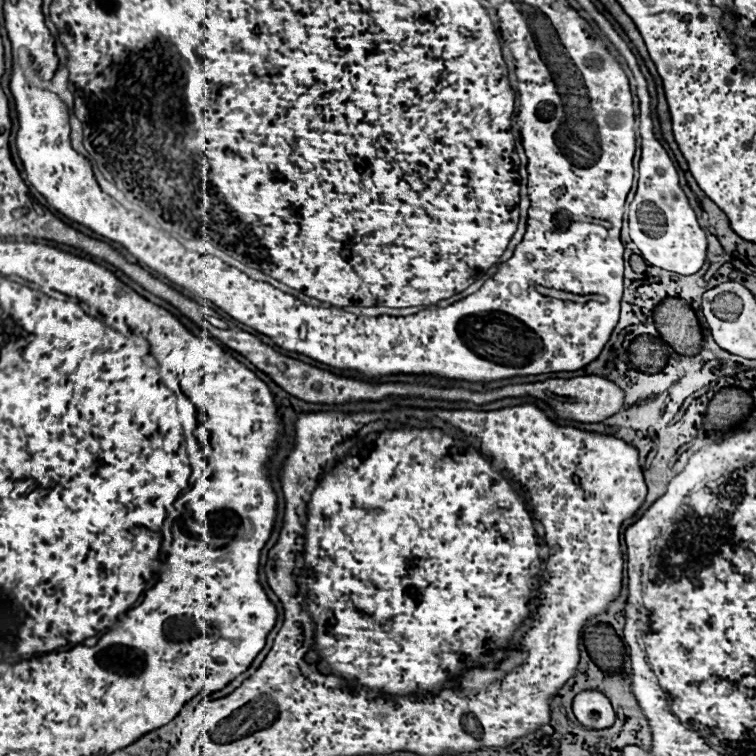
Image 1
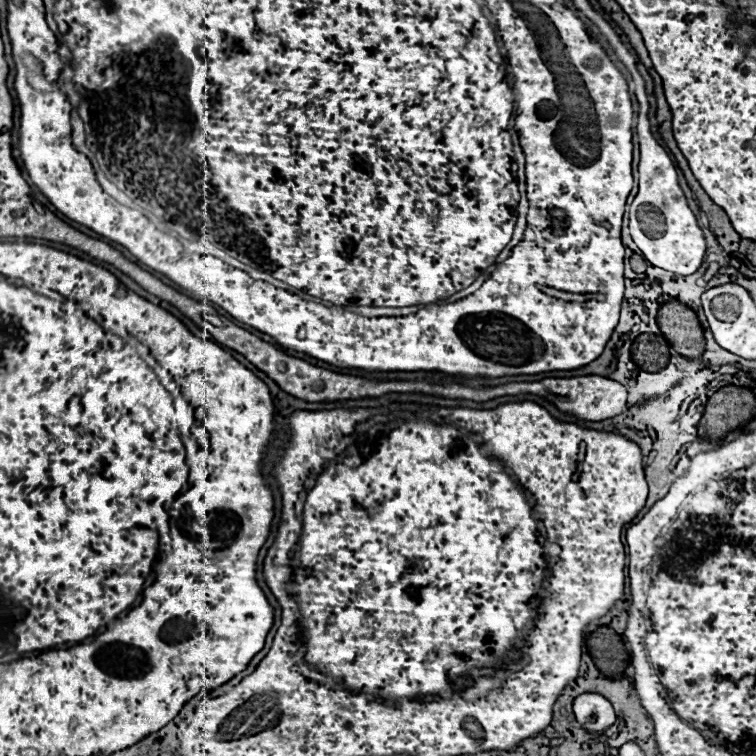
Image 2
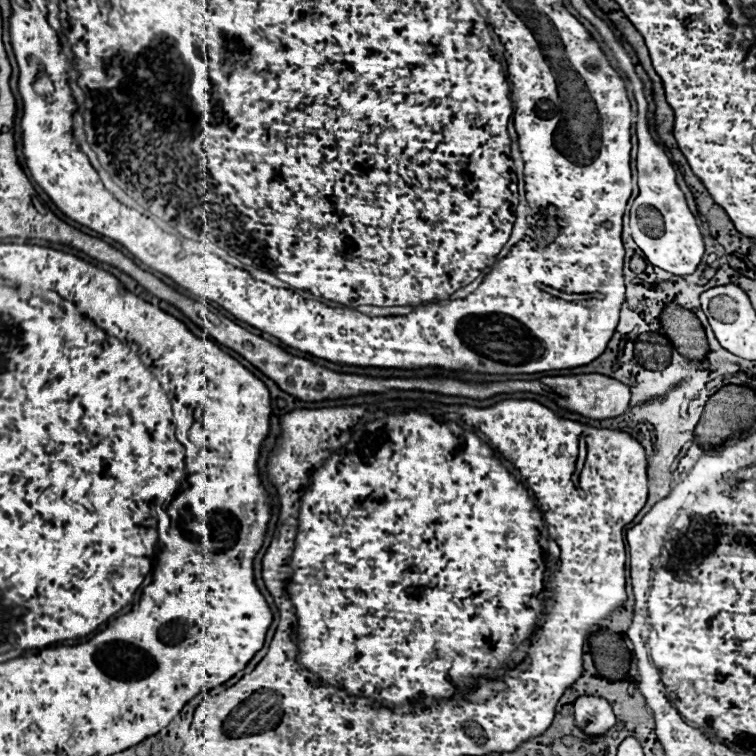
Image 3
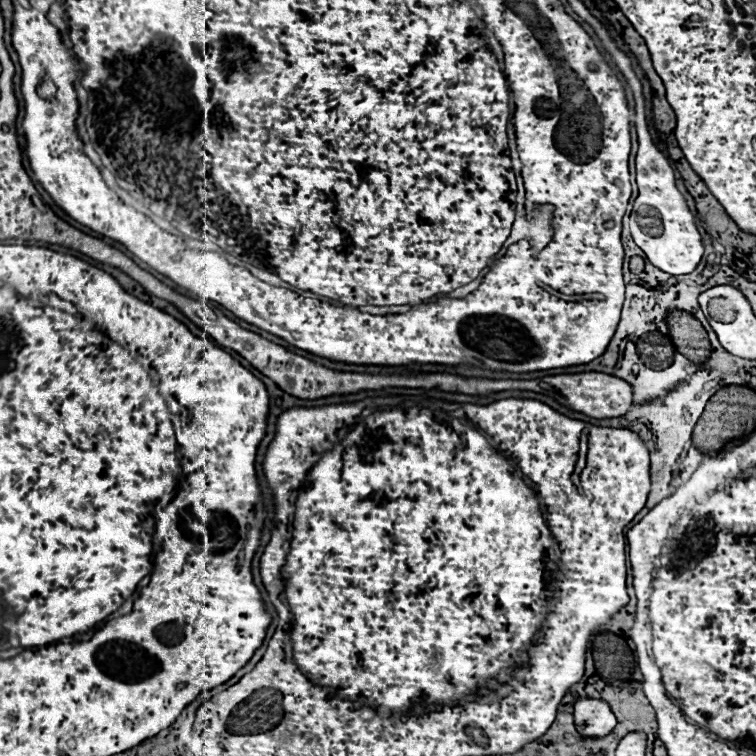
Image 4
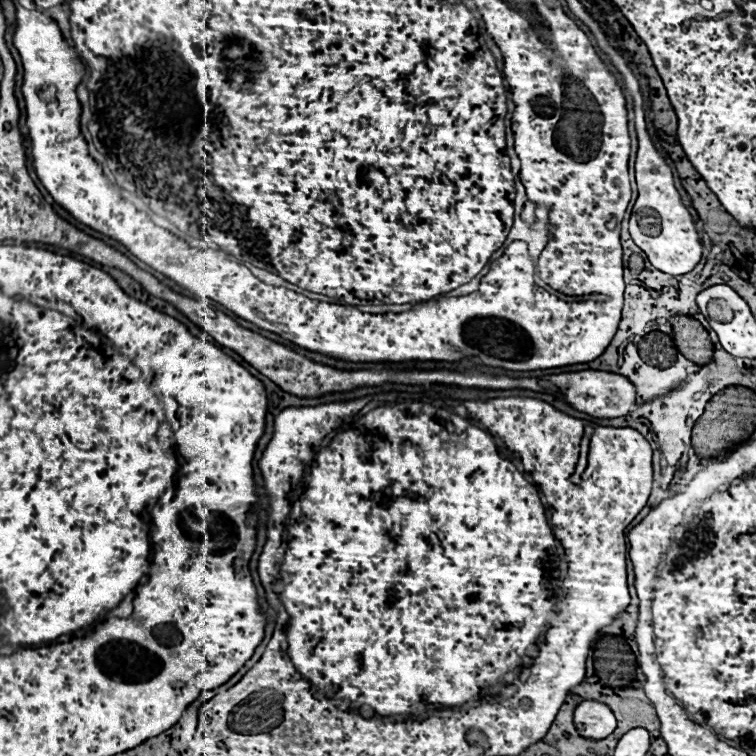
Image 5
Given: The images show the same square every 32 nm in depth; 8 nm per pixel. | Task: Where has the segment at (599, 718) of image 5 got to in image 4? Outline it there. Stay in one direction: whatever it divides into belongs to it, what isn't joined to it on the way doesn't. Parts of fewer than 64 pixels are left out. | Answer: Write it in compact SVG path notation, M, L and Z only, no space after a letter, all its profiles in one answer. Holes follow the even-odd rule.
M580 698L574 704L574 722L584 736L602 738L616 726L610 706L598 698Z

